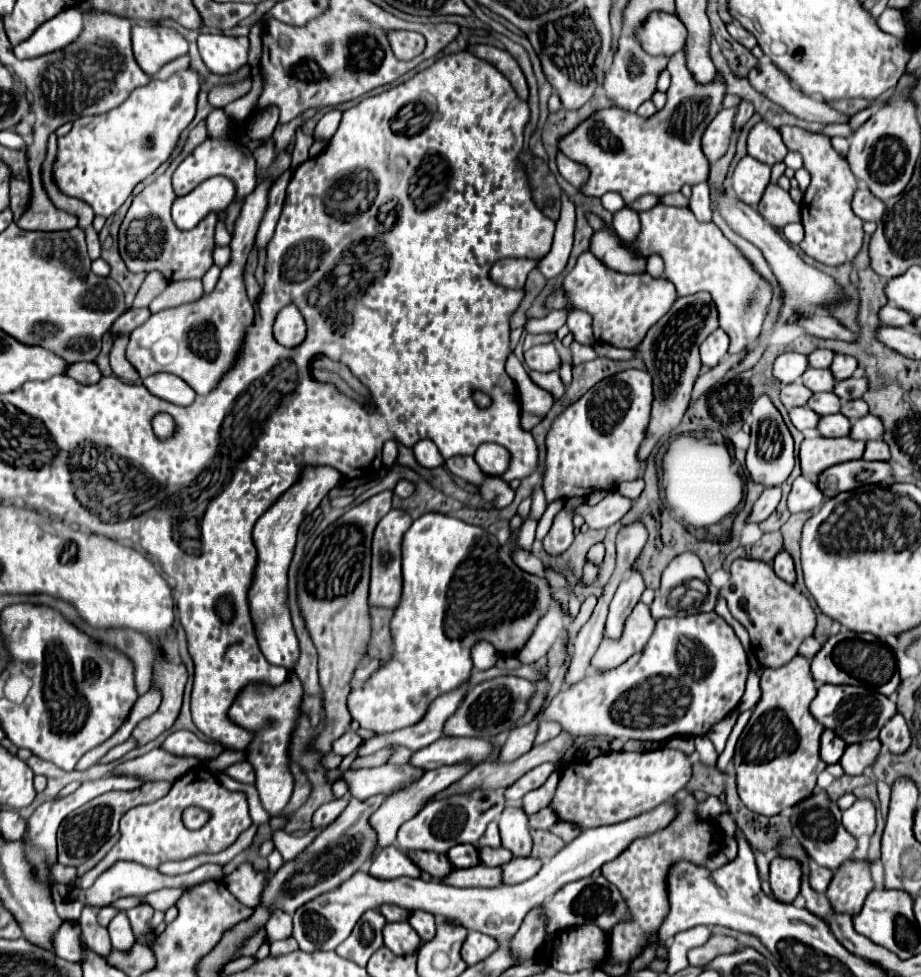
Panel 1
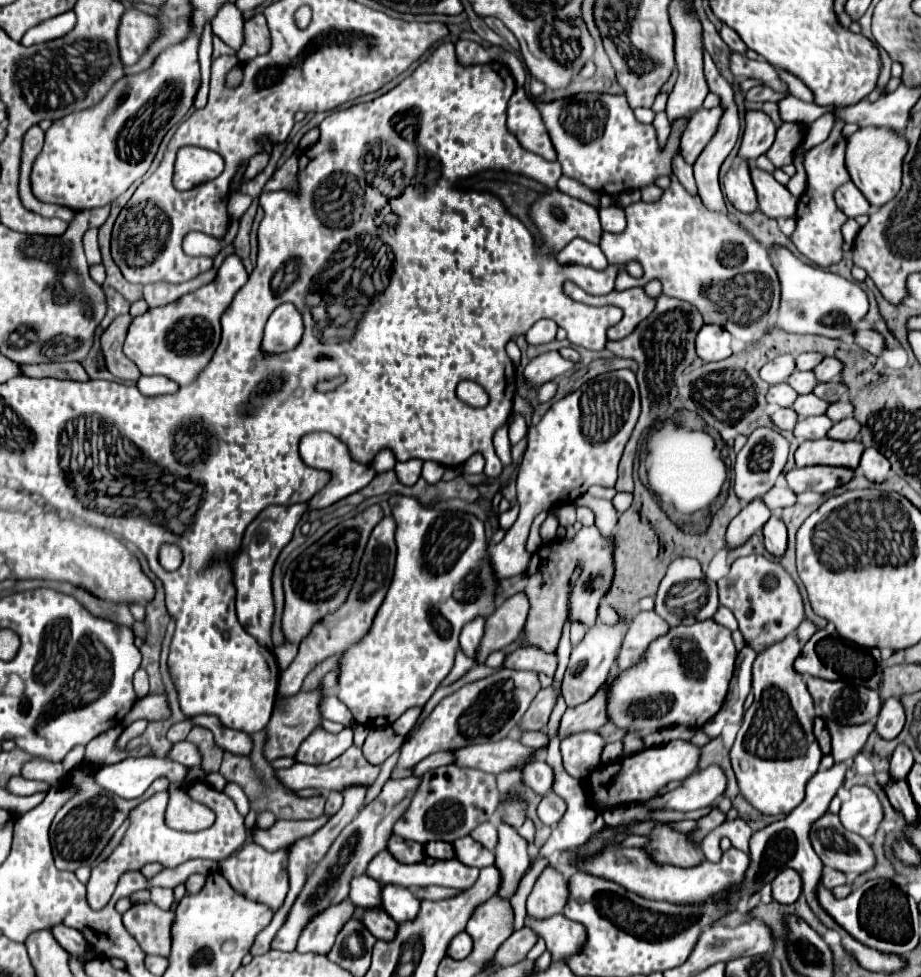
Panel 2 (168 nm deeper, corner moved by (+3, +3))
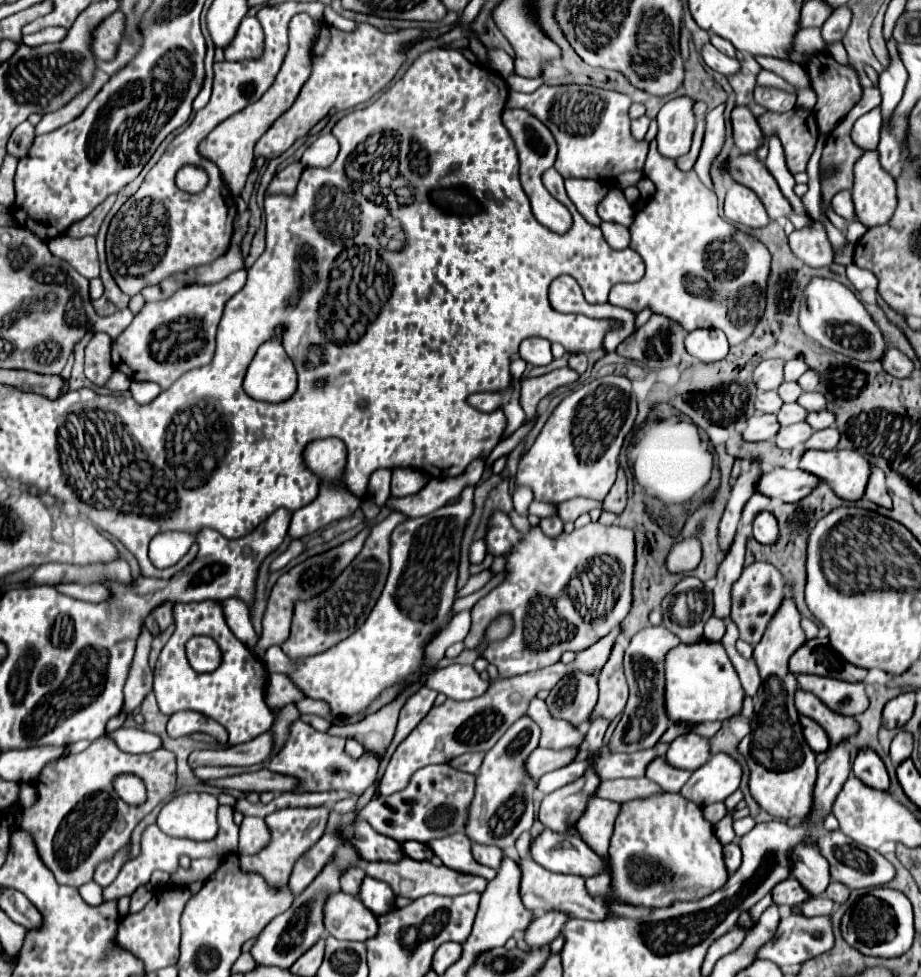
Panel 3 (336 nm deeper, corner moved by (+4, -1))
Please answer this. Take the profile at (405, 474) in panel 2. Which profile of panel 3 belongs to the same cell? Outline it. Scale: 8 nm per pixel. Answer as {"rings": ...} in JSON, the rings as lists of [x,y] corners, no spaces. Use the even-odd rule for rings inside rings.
{"rings":[[[396,468],[392,470],[392,496],[410,496],[424,488],[426,478],[414,468]]]}

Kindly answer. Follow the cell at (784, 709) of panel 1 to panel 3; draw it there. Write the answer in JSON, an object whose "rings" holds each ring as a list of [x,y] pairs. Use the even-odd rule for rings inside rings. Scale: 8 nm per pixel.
{"rings":[[[786,596],[776,618],[768,624],[764,638],[754,648],[754,662],[758,666],[762,684],[756,694],[756,706],[752,716],[752,732],[742,738],[738,752],[744,756],[750,768],[750,794],[762,810],[768,810],[776,818],[804,818],[812,808],[812,786],[816,780],[816,754],[804,742],[800,714],[794,704],[798,680],[788,670],[790,656],[806,642],[800,628],[800,612],[792,596]]]}

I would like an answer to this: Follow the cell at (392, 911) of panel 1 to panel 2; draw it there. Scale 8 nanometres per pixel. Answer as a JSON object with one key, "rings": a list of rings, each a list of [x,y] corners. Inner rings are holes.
{"rings":[[[367,874],[355,876],[351,880],[349,900],[361,908],[373,908],[373,906],[377,908],[377,906],[381,906],[381,884],[375,882],[373,878],[369,878]]]}

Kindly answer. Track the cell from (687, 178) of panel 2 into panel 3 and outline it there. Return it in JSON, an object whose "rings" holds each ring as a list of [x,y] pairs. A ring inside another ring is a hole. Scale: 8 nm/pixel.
{"rings":[[[676,96],[668,100],[658,112],[658,152],[666,158],[680,158],[688,154],[694,134],[694,104],[690,96]]]}

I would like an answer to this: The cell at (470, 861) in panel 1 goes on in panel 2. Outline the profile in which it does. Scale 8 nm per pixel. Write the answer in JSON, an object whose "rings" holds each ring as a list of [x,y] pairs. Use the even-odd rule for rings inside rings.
{"rings":[[[427,842],[423,846],[425,854],[435,858],[435,860],[445,860],[445,858],[453,858],[453,846],[449,842]]]}

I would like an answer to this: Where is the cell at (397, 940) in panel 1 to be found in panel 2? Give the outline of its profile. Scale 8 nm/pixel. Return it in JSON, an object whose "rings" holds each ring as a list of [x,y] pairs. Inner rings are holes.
{"rings":[[[369,908],[369,910],[361,910],[355,914],[355,918],[361,920],[361,924],[365,924],[365,928],[379,940],[393,940],[395,932],[397,932],[397,922],[393,922],[393,918],[389,918],[389,914],[385,914],[385,910],[381,908]]]}

